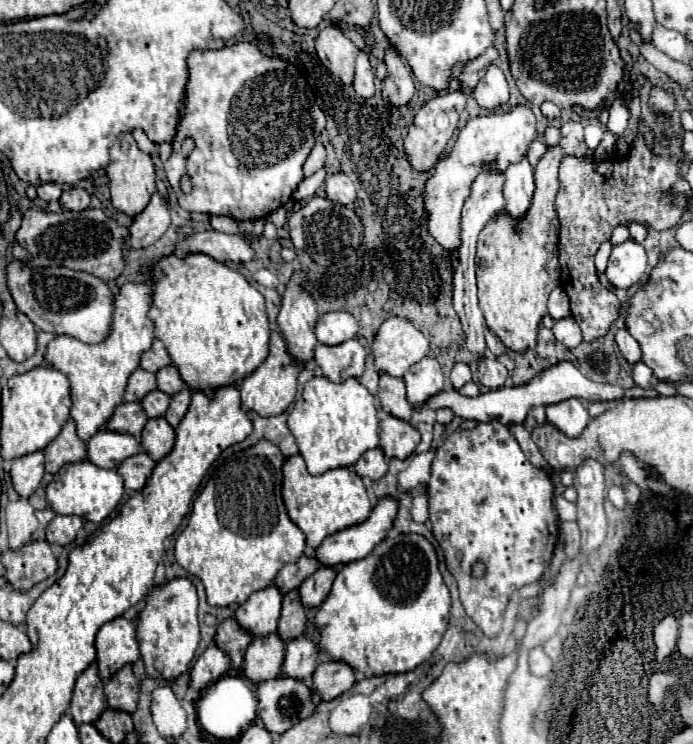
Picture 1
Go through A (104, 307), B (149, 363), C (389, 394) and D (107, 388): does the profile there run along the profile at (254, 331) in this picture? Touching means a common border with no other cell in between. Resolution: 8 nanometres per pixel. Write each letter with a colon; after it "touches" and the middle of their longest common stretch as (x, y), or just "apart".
A: apart
B: touches (165, 348)
C: apart
D: touches (149, 309)

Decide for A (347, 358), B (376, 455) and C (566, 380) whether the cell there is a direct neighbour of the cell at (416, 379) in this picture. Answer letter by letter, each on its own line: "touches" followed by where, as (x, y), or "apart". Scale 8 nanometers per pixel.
A: apart
B: apart
C: touches (431, 396)

